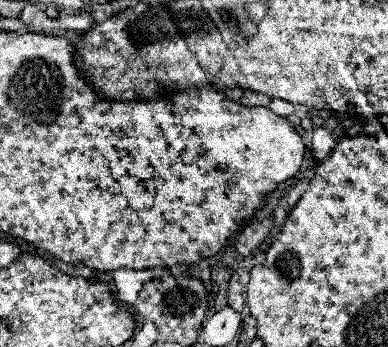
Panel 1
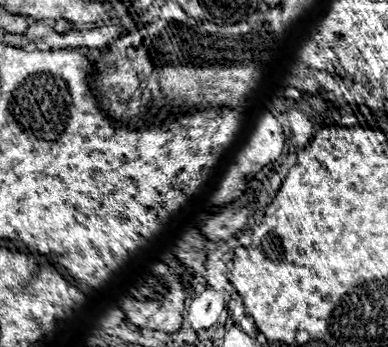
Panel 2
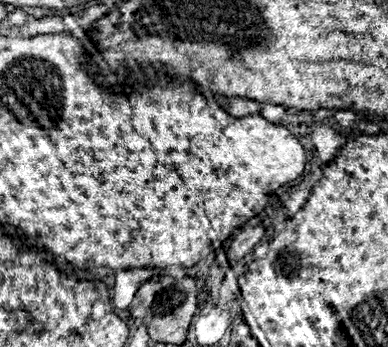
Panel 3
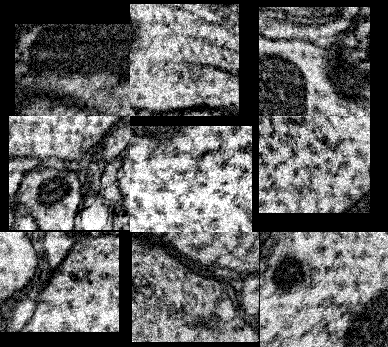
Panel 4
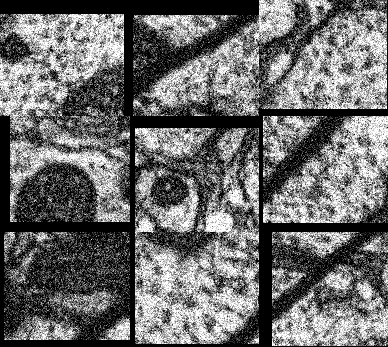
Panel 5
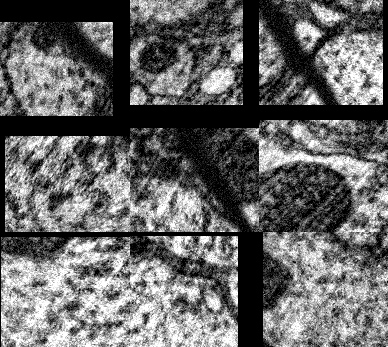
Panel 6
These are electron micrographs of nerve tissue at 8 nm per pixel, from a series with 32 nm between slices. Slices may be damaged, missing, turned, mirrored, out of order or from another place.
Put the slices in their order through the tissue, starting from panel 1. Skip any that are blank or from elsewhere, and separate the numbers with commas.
1, 2, 3, 4, 5, 6

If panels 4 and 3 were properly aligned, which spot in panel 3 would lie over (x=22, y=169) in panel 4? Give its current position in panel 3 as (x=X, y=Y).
(x=138, y=281)

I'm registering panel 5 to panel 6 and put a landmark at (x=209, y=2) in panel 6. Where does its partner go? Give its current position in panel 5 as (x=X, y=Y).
(x=204, y=141)

